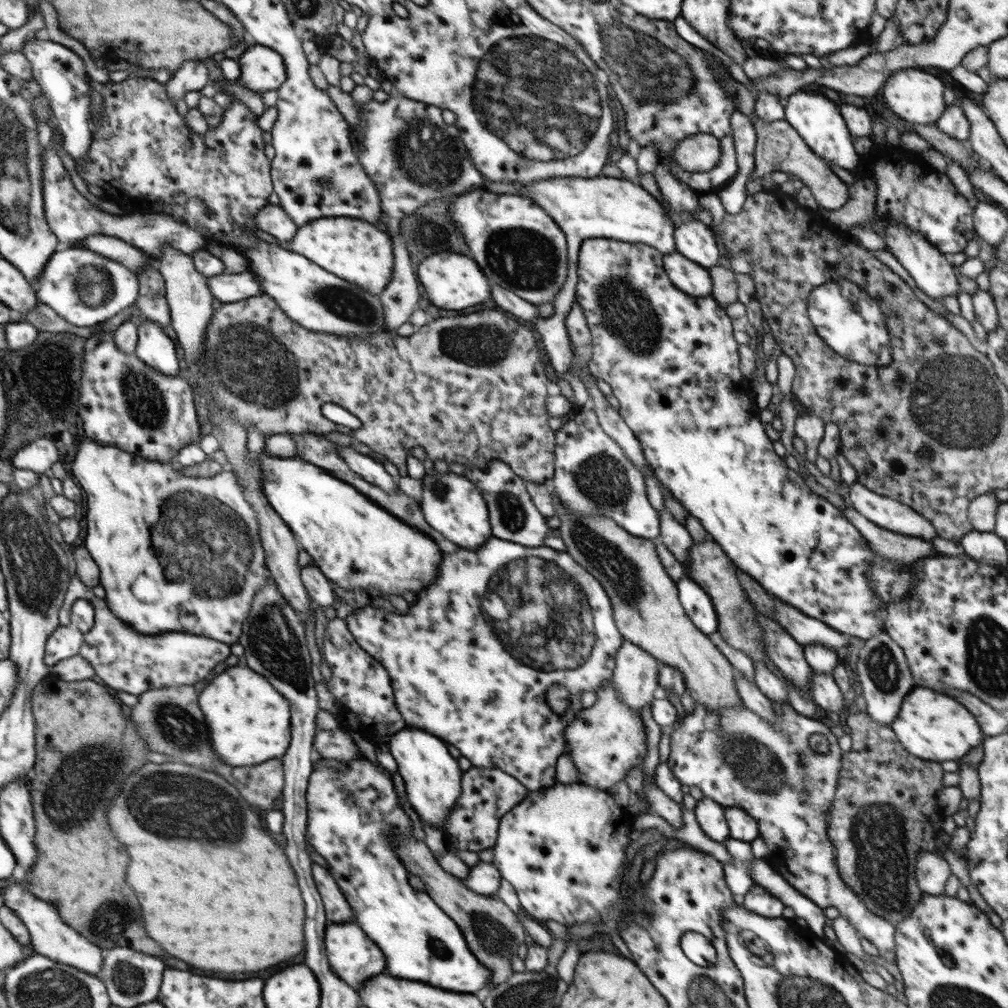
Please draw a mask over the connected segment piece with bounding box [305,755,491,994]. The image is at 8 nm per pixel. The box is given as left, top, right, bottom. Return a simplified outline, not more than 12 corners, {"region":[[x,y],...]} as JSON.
{"region":[[364,755],[313,762],[306,841],[390,976],[488,992],[460,927],[414,890],[410,817]]}

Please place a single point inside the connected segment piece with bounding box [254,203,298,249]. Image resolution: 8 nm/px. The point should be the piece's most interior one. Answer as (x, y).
(271, 219)

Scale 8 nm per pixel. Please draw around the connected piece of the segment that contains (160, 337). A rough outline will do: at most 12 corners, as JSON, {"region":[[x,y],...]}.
{"region":[[157,323],[137,325],[135,356],[176,376],[175,341]]}

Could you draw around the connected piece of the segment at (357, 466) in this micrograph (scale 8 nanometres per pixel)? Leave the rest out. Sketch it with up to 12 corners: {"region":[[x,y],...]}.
{"region":[[335,445],[350,470],[386,492],[399,490],[382,463]]}

